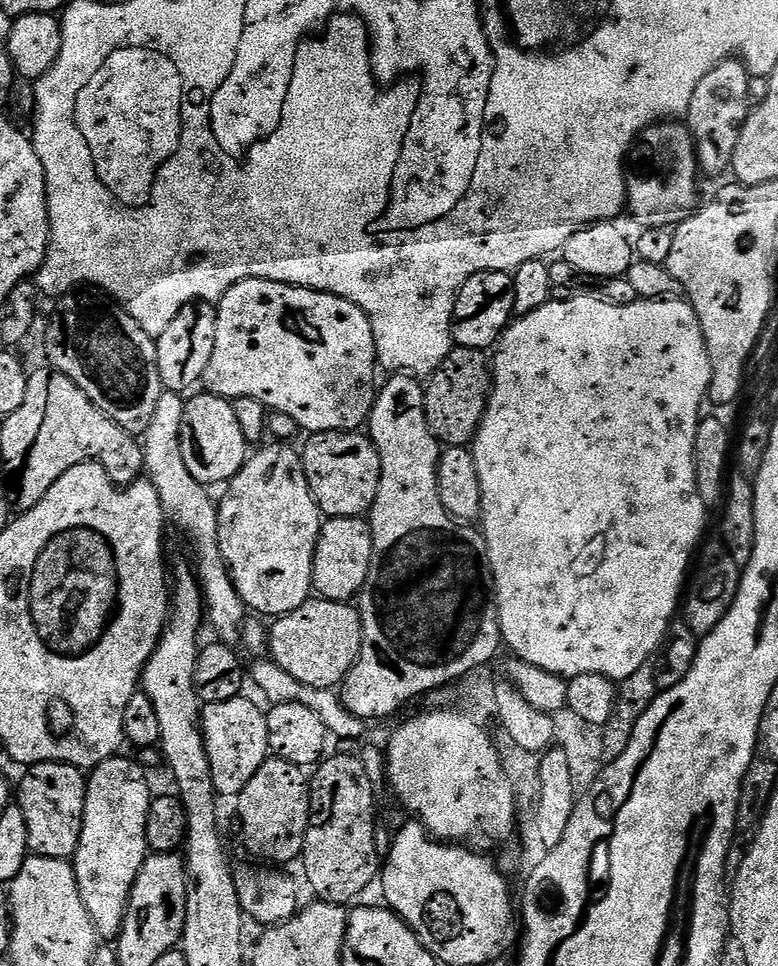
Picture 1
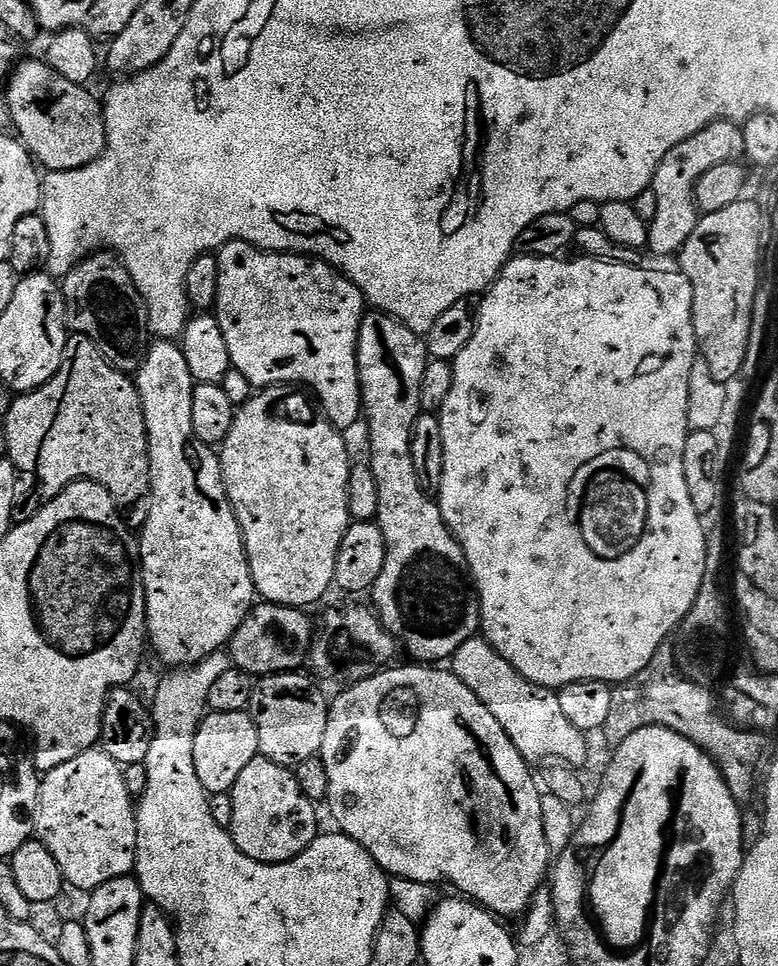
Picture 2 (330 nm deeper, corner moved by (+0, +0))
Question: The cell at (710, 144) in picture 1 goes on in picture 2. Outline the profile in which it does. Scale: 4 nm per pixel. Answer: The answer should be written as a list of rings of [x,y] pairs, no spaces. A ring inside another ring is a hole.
[[[715,120],[710,126],[698,130],[694,138],[686,138],[686,142],[678,142],[678,146],[674,146],[674,150],[670,150],[666,158],[662,158],[650,189],[654,194],[658,194],[658,214],[648,225],[647,251],[649,253],[675,257],[684,249],[684,243],[690,238],[690,234],[694,234],[698,219],[696,207],[698,178],[702,178],[706,170],[714,170],[714,166],[739,161],[743,154],[743,127],[730,120]]]

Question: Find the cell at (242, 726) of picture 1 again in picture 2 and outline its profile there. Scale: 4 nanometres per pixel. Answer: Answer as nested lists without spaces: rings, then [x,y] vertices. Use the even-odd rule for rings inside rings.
[[[208,712],[201,720],[194,738],[194,770],[198,770],[202,786],[211,795],[231,793],[242,770],[259,756],[258,726],[247,712]]]

